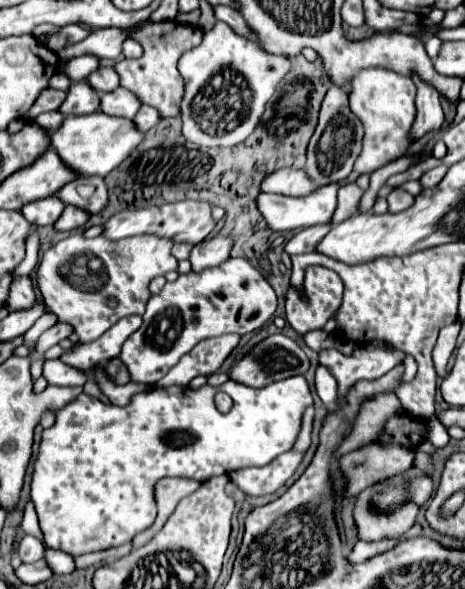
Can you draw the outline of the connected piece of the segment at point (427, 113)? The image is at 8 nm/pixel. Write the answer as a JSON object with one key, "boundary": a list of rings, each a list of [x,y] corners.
{"boundary":[[[419,77],[413,79],[417,85],[417,117],[413,121],[411,127],[411,141],[419,141],[421,137],[425,137],[427,133],[439,129],[443,124],[443,111],[441,111],[441,103],[439,103],[439,95],[437,91],[423,83]]]}

